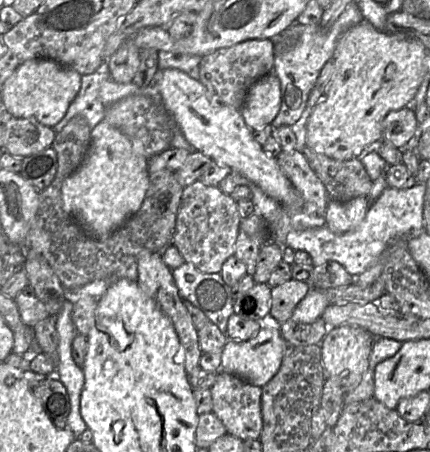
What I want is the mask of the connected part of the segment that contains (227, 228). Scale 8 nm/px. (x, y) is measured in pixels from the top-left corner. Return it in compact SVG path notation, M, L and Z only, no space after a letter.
M197 180L183 189L172 245L179 250L185 263L194 265L200 272L220 273L223 263L229 257L234 256L240 224L241 217L237 201L231 195L225 194L219 186L207 186Z

